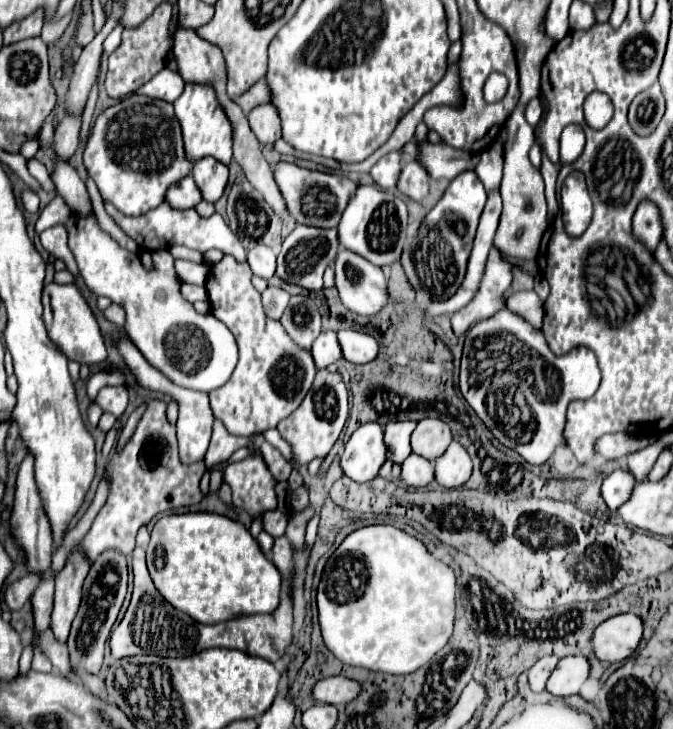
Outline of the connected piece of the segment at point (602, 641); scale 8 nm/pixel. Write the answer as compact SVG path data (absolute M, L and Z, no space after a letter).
M634 613L614 615L600 623L592 635L594 655L602 663L624 661L642 639L642 621Z

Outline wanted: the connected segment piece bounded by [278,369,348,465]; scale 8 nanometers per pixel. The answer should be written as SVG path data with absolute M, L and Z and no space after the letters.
M322 369L316 373L312 389L304 397L302 405L288 419L278 423L278 431L292 445L296 463L306 465L312 459L330 453L330 449L334 447L336 439L344 429L346 419L348 419L348 391L342 381L342 375Z

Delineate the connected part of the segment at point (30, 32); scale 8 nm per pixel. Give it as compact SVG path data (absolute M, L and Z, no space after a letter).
M38 9L24 21L12 23L10 27L4 29L4 45L12 45L16 41L24 41L30 37L40 37L42 25L44 25L44 11Z

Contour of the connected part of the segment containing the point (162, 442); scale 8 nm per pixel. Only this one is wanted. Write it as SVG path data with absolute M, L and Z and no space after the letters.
M150 401L142 419L138 421L134 435L120 453L110 457L106 465L106 475L110 479L108 499L96 515L90 531L82 539L84 553L90 557L90 561L96 561L96 557L106 549L118 549L126 555L132 555L138 529L154 515L200 503L202 493L198 483L204 471L204 461L192 465L180 463L176 449L176 427L166 421L166 403Z

